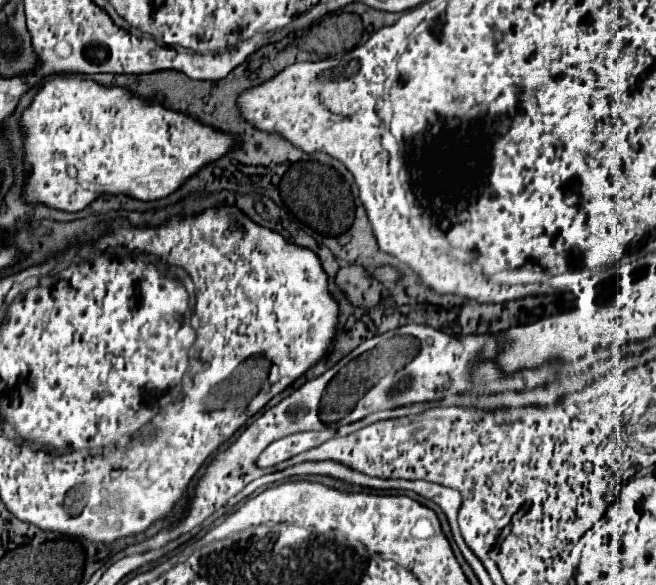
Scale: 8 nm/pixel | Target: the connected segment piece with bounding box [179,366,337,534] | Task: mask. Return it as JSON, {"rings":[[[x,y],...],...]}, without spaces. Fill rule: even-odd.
{"rings":[[[337,366],[329,372],[325,372],[323,376],[309,380],[307,384],[303,384],[301,388],[293,390],[291,396],[287,396],[285,400],[281,400],[277,406],[265,410],[257,420],[253,420],[245,432],[223,452],[219,454],[211,466],[207,468],[207,472],[203,474],[197,490],[195,490],[195,498],[191,502],[191,510],[187,514],[187,518],[179,524],[181,526],[181,534],[187,534],[189,530],[193,530],[195,526],[199,526],[205,518],[209,518],[215,510],[219,510],[223,504],[227,504],[235,494],[239,494],[253,478],[243,478],[243,472],[249,474],[251,470],[255,470],[255,462],[259,458],[259,454],[273,442],[279,440],[287,434],[295,434],[299,430],[325,430],[327,424],[321,420],[319,416],[319,408],[321,408],[321,396],[327,388],[327,384],[331,382],[331,378],[337,374]],[[243,468],[243,470],[237,470]],[[189,528],[189,530],[187,530]]]}

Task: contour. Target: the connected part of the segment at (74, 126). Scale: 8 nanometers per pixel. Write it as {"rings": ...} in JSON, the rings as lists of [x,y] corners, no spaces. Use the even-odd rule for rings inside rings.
{"rings":[[[59,76],[57,80],[45,82],[33,104],[25,110],[21,124],[25,132],[25,158],[31,164],[31,178],[23,190],[25,198],[69,212],[83,210],[105,192],[129,194],[137,200],[165,198],[203,168],[203,164],[217,160],[233,148],[229,134],[195,124],[189,116],[179,116],[163,108],[163,104],[143,104],[143,100],[135,100],[135,96],[123,88],[105,88],[92,79],[80,77]]]}

